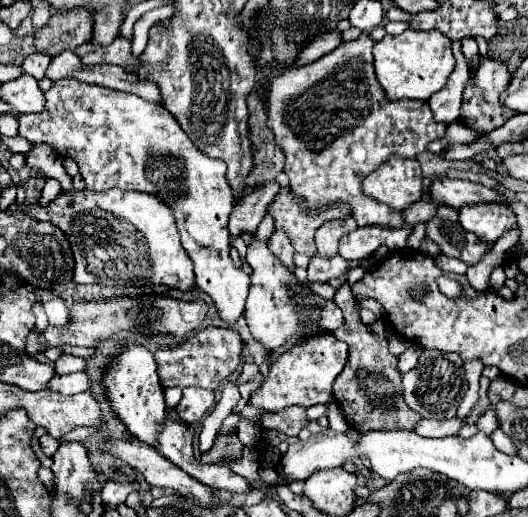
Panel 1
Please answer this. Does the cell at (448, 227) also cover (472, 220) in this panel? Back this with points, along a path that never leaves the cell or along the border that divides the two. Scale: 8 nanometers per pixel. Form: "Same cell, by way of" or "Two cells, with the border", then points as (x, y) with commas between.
Two cells, with the border (458, 210), (459, 222), (462, 224), (462, 227), (465, 230), (468, 230), (469, 232)

